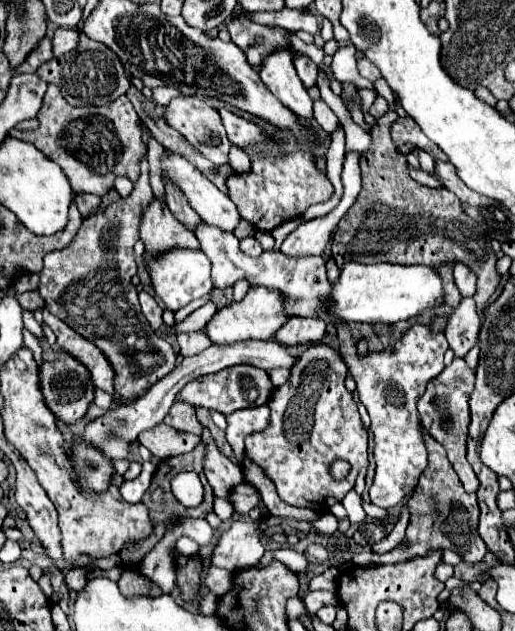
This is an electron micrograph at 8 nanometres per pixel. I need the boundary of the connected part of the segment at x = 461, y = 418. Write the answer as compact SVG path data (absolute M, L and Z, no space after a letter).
M455 357L451 365L447 365L435 379L429 381L425 393L421 395L417 409L423 427L431 433L433 439L437 439L445 451L447 457L457 471L465 491L475 493L479 487L479 479L475 471L469 467L467 461L467 427L469 427L469 395L473 393L473 369L465 363L465 359Z

